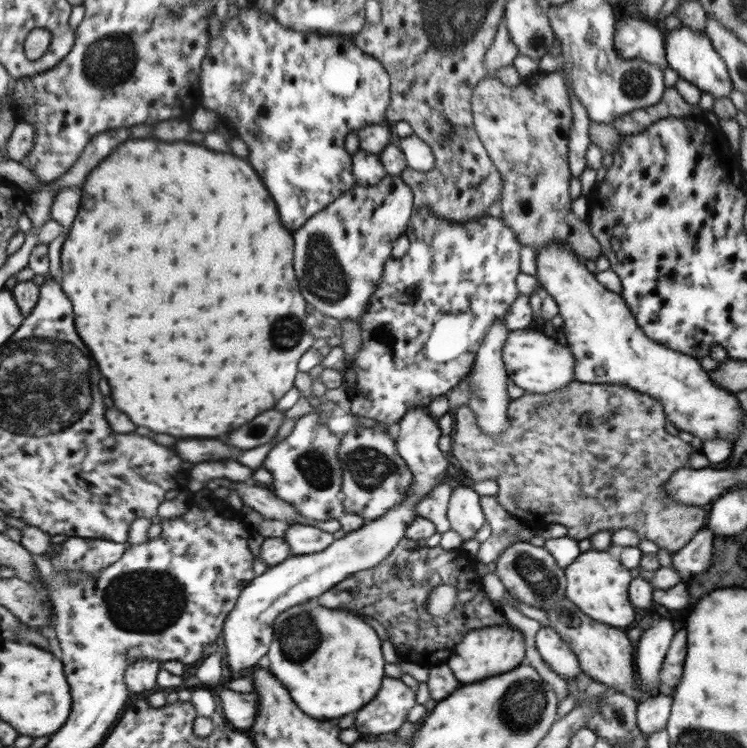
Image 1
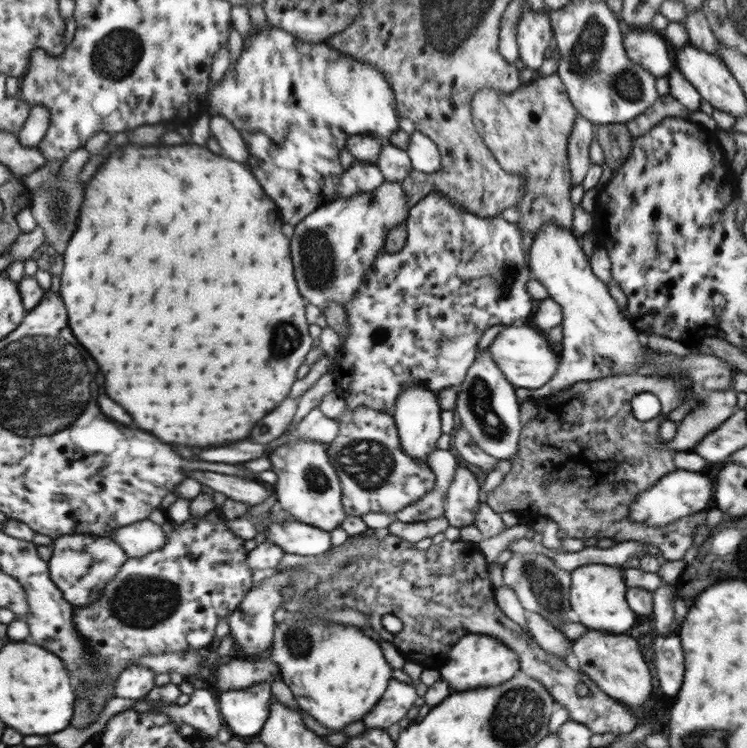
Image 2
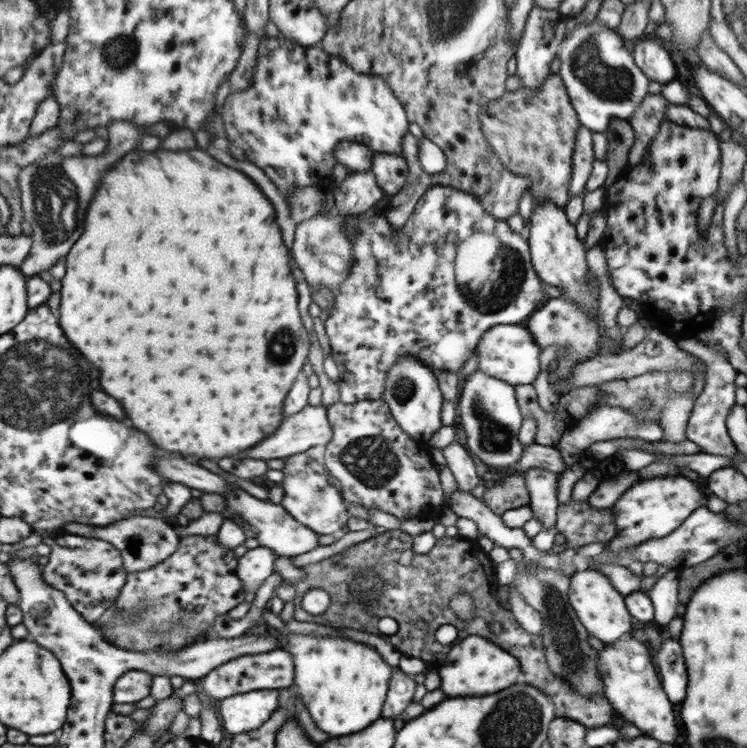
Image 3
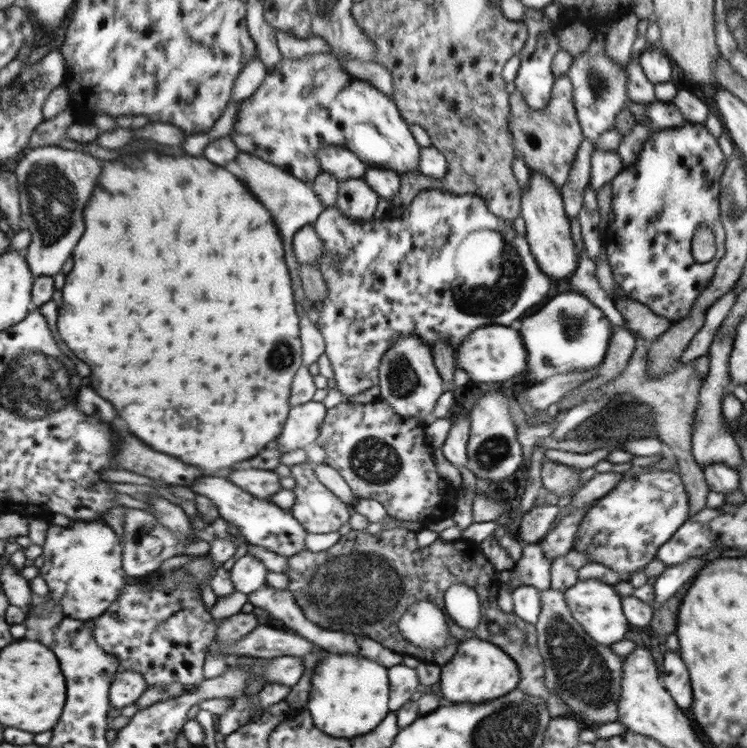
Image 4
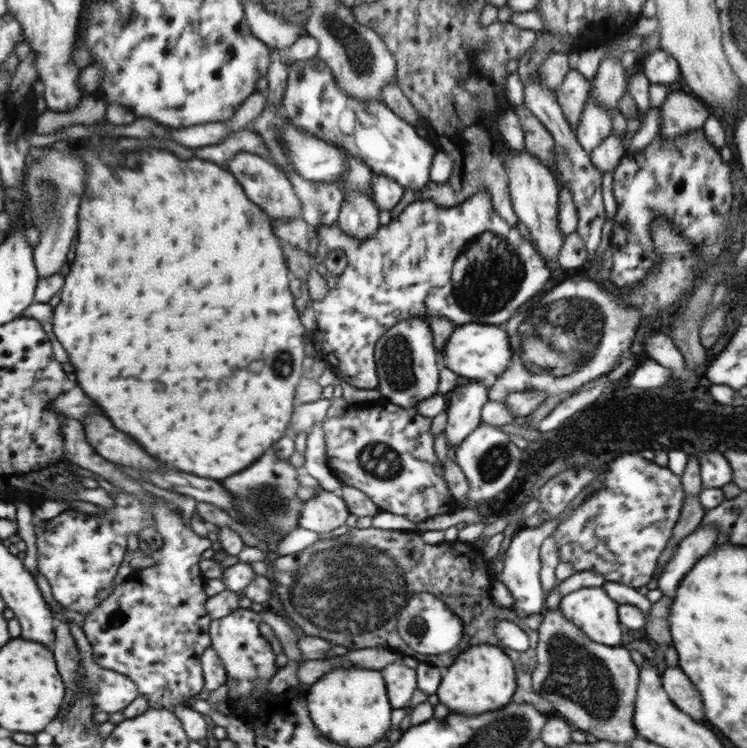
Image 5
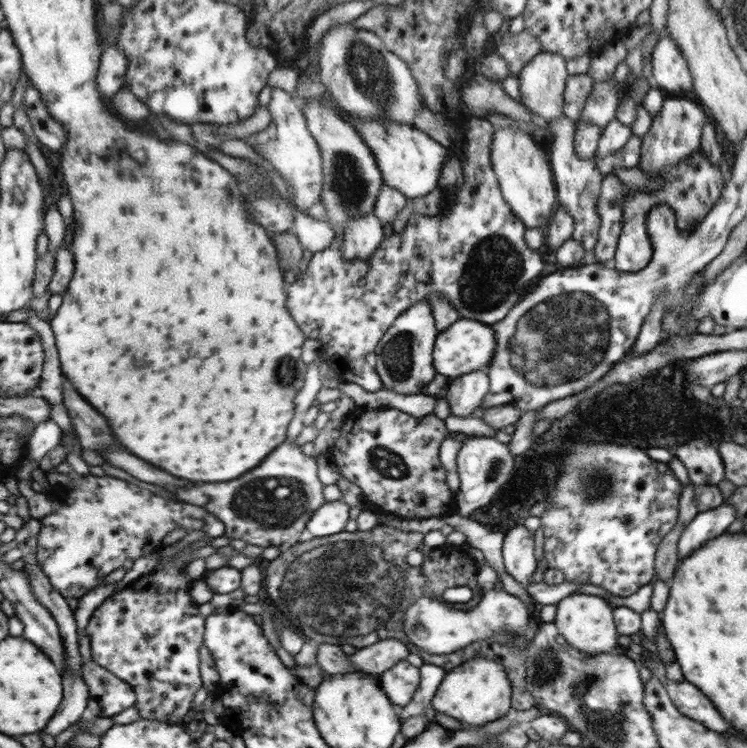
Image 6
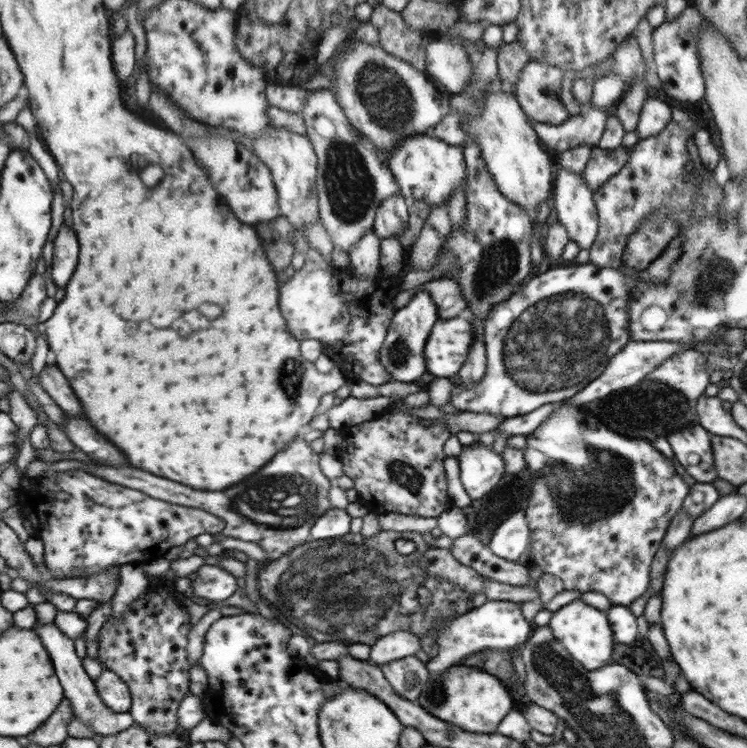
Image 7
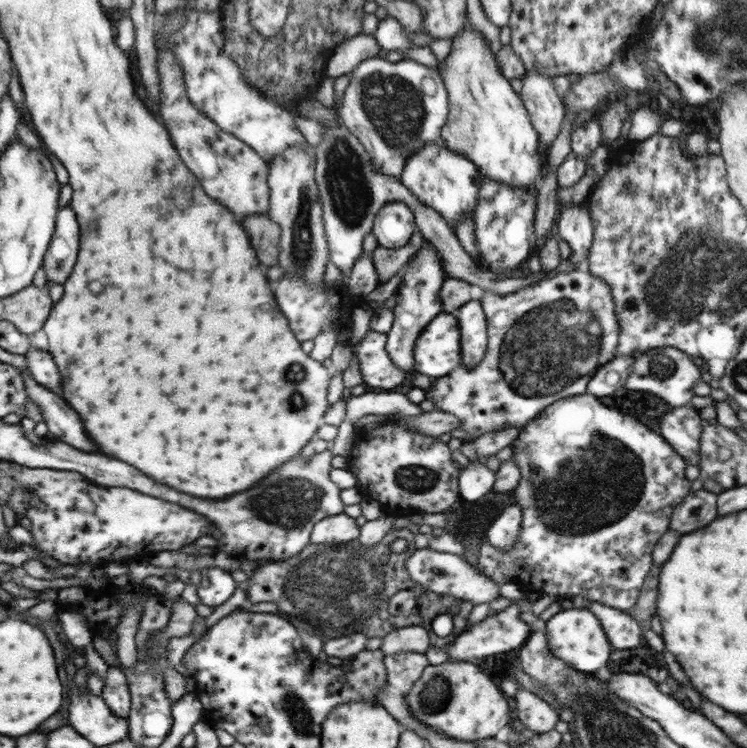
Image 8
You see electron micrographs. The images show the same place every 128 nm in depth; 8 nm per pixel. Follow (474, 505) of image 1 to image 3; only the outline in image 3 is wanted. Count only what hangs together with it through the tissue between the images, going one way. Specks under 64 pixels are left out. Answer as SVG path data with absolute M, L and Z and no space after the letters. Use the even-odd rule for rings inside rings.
M452 441L446 448L441 449L448 468L453 472L458 489L471 493L473 488L480 486L481 480L476 474L474 460L470 457L464 445Z

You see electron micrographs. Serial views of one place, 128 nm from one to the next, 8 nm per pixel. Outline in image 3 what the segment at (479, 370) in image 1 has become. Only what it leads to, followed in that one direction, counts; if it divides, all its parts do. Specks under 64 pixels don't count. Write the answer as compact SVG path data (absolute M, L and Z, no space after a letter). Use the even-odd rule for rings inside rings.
M479 370L466 377L466 380L463 393L459 395L457 402L460 425L466 434L466 446L492 470L509 468L520 460L525 449L518 437L523 416L518 409L514 386Z

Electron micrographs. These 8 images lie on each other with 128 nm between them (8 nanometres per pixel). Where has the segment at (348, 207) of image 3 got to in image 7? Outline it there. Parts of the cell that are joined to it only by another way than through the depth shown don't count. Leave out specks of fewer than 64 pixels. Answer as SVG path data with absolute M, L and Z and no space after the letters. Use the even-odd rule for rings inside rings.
M371 230L354 244L348 256L350 266L364 277L374 277L378 274L380 260L380 241L378 234Z

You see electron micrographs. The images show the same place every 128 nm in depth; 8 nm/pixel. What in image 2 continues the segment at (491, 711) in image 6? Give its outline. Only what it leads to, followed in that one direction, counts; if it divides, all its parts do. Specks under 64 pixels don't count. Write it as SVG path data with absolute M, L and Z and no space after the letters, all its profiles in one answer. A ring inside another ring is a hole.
M470 634L463 637L448 656L448 664L439 670L443 678L453 690L464 692L472 688L500 686L510 681L520 672L522 665L516 652L498 638L486 634ZM450 664L450 666L448 666Z

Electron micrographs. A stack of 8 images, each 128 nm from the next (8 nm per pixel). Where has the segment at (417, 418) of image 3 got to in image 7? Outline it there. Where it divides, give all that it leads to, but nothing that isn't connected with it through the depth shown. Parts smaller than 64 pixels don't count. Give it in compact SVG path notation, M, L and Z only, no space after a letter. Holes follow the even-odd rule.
M418 289L399 313L392 317L380 353L380 362L398 382L419 382L430 378L424 366L426 338L430 336L434 323L439 319L438 308L427 290Z

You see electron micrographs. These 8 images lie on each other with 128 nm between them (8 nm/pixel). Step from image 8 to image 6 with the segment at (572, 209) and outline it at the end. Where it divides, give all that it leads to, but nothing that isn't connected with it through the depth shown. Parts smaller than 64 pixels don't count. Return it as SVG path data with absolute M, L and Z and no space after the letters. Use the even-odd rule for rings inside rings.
M563 114L550 120L549 127L554 140L552 142L551 162L558 186L560 206L567 210L574 219L572 238L581 244L585 250L592 250L599 242L602 218L599 214L598 200L602 194L603 181L606 179L593 159L582 159L576 153L576 123L574 120Z

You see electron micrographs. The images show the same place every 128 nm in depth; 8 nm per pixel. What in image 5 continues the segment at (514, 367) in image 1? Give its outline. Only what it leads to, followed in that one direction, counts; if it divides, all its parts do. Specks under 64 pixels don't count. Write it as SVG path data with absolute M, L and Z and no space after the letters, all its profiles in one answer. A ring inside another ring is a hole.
M484 323L460 325L451 334L446 350L443 352L444 366L458 374L464 381L478 379L491 382L510 368L512 358L514 358L514 351L508 338L510 335L500 325Z

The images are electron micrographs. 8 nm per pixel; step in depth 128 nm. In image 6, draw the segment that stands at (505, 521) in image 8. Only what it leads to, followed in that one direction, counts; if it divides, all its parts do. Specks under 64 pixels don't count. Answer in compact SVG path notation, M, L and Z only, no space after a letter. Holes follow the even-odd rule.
M514 526L506 532L503 542L503 562L506 568L506 572L512 576L512 578L524 589L528 589L528 586L534 584L534 574L537 573L536 558L534 557L534 534L530 530L526 529L525 526Z

